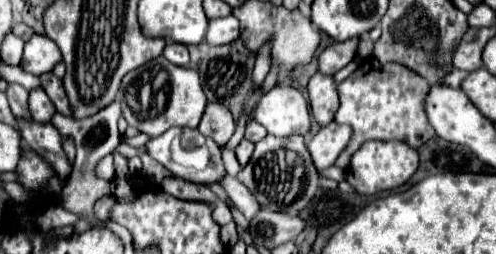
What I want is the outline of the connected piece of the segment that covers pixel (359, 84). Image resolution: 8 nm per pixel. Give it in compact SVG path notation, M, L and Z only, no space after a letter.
M374 57L364 59L360 67L338 85L340 93L340 109L336 111L336 123L350 123L354 127L354 135L348 147L336 159L336 167L348 169L350 157L358 151L358 147L366 141L404 141L410 147L420 147L428 139L434 137L434 129L430 127L422 97L430 85L414 71L398 65L398 63L378 63Z

